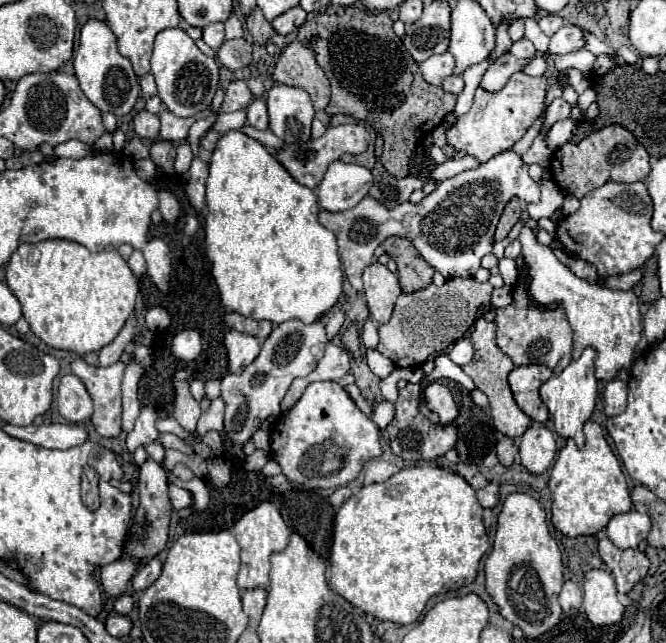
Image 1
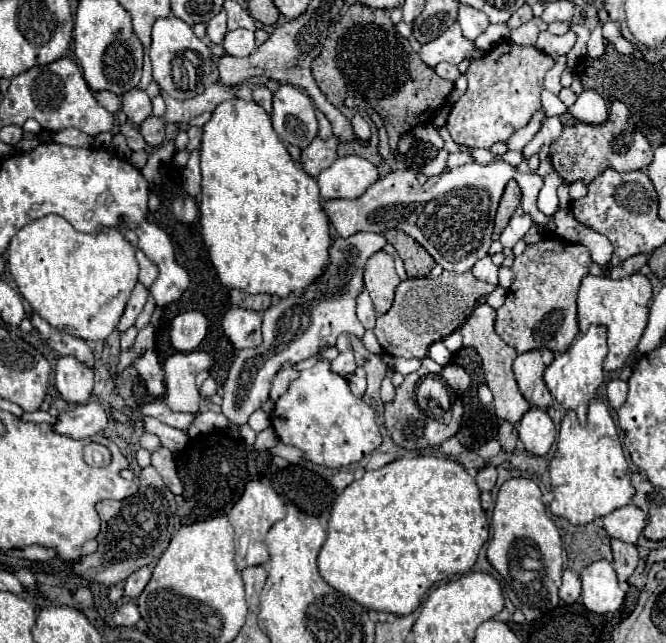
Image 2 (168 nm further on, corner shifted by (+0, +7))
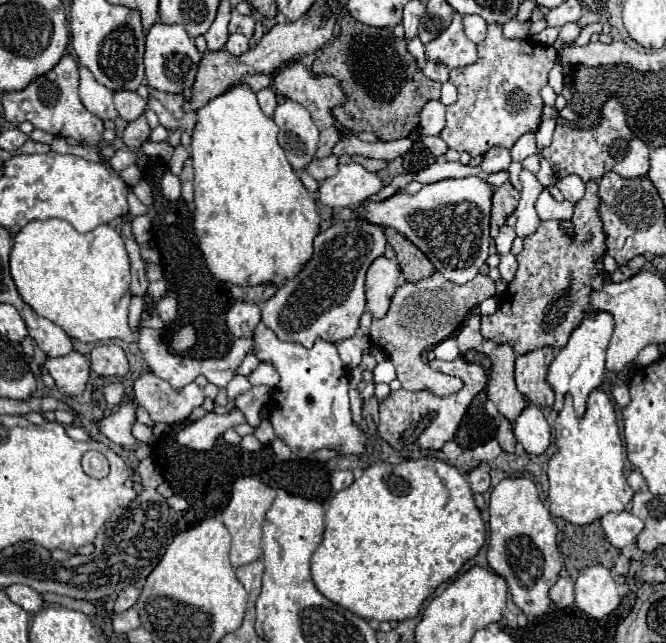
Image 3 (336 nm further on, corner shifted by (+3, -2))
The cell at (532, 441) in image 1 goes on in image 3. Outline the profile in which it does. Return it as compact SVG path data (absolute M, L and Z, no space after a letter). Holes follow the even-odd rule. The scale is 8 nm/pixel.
M528 404L514 420L514 434L530 454L542 454L550 444L550 424L546 422L542 410L534 404Z

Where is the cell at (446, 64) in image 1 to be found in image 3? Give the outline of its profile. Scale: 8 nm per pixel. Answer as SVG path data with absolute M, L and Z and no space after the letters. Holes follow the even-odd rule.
M460 12L454 14L452 24L436 40L426 44L426 58L442 62L448 68L462 68L476 62L476 44L466 38Z

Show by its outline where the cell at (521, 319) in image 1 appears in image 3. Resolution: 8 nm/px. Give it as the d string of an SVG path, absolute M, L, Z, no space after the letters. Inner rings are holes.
M596 180L586 184L586 194L574 204L570 222L574 236L568 236L558 220L546 220L534 234L524 238L524 250L516 256L518 272L508 284L500 308L492 316L480 318L484 338L498 344L512 344L516 354L526 354L542 346L552 346L554 350L564 348L572 328L580 324L588 310L592 278L604 270L602 256L606 252L606 234L600 220Z

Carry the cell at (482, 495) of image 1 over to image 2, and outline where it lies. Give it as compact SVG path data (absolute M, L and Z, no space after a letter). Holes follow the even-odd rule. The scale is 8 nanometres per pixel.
M489 465L489 467L481 469L481 471L479 471L479 475L477 475L475 479L477 479L479 489L489 493L489 491L495 487L495 481L497 481L497 471L495 471L495 467L493 467L493 465Z

